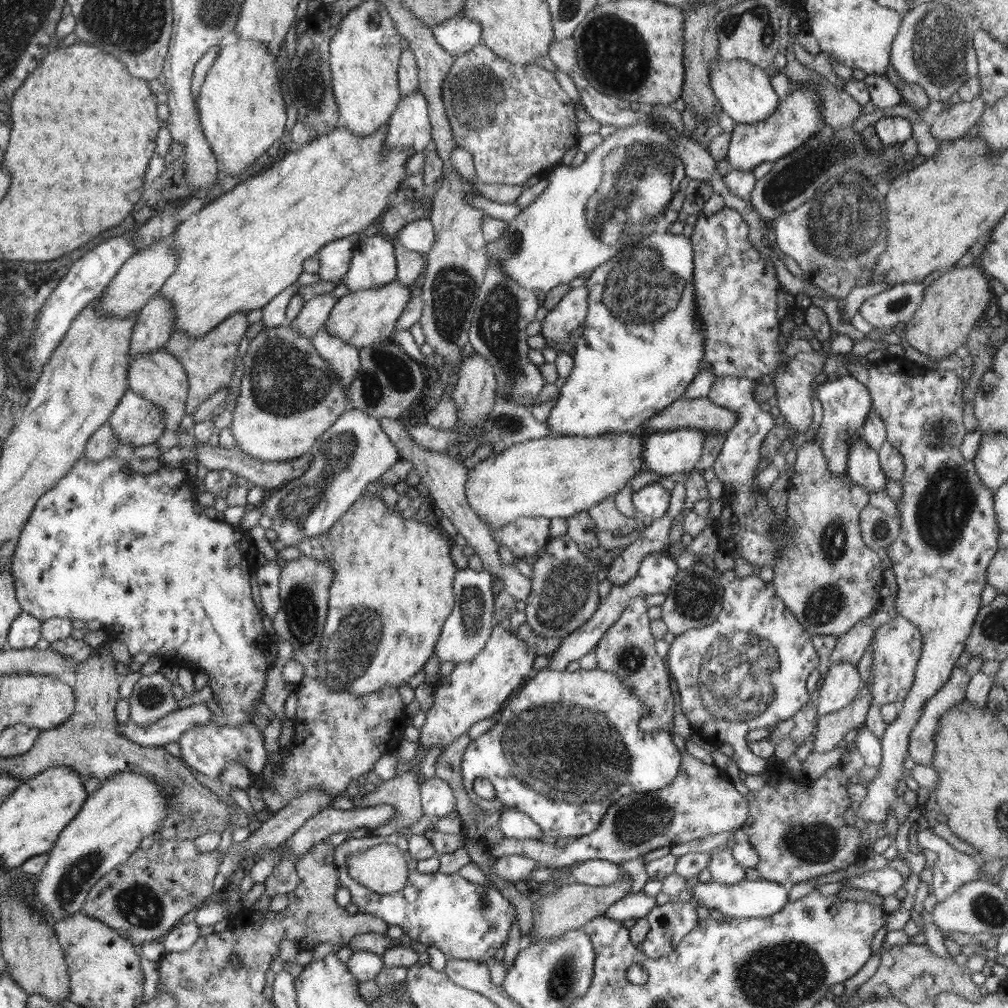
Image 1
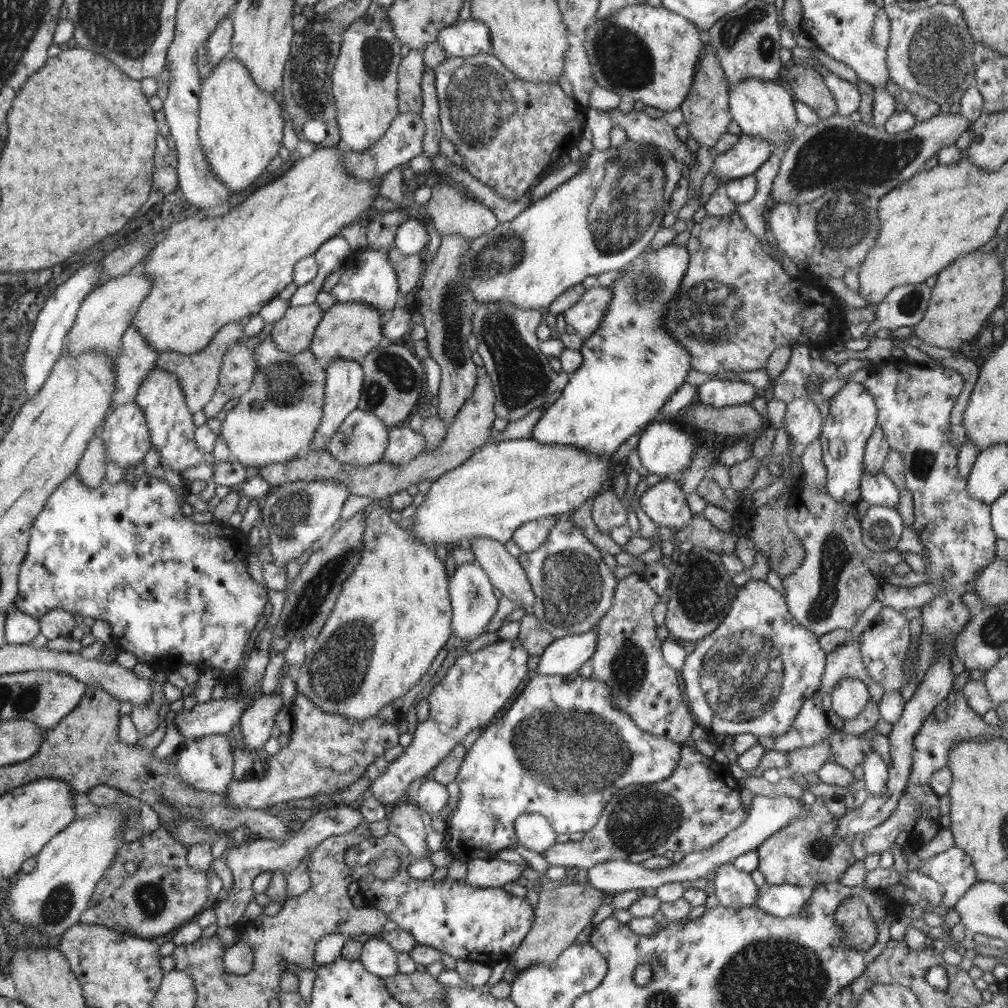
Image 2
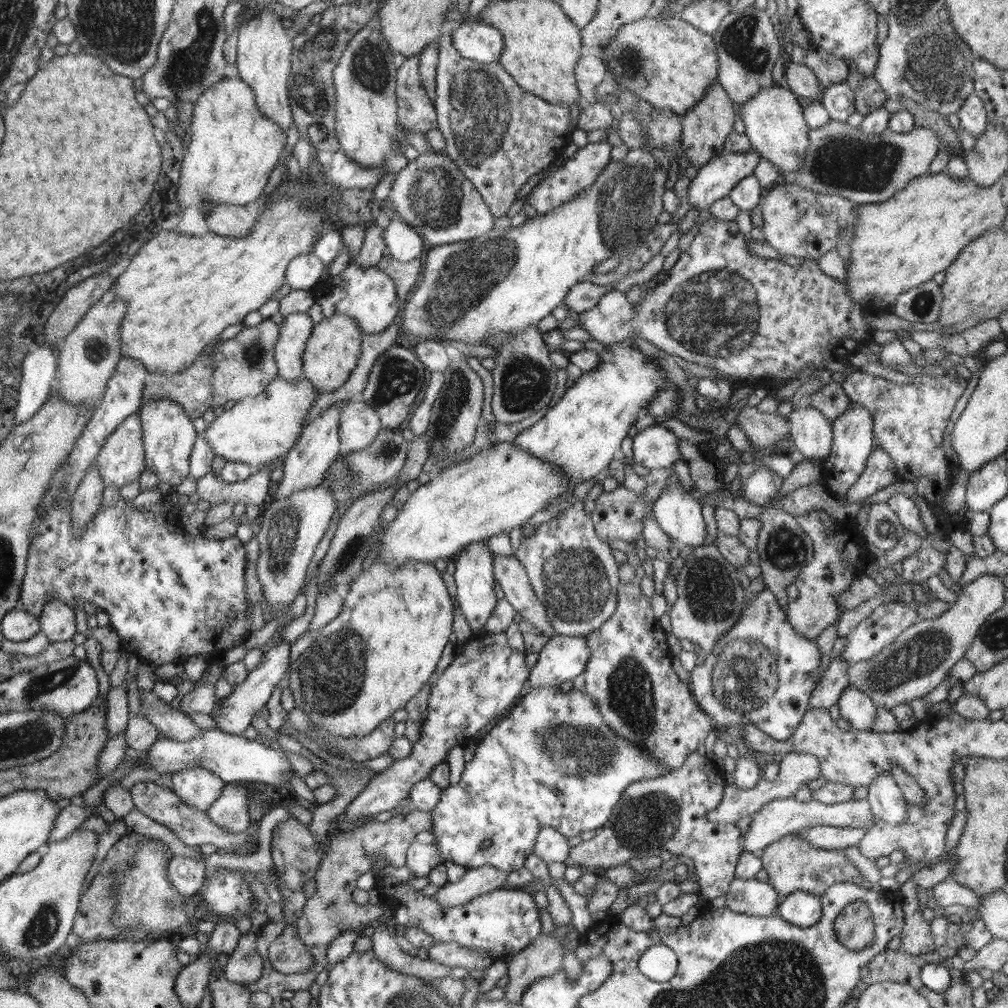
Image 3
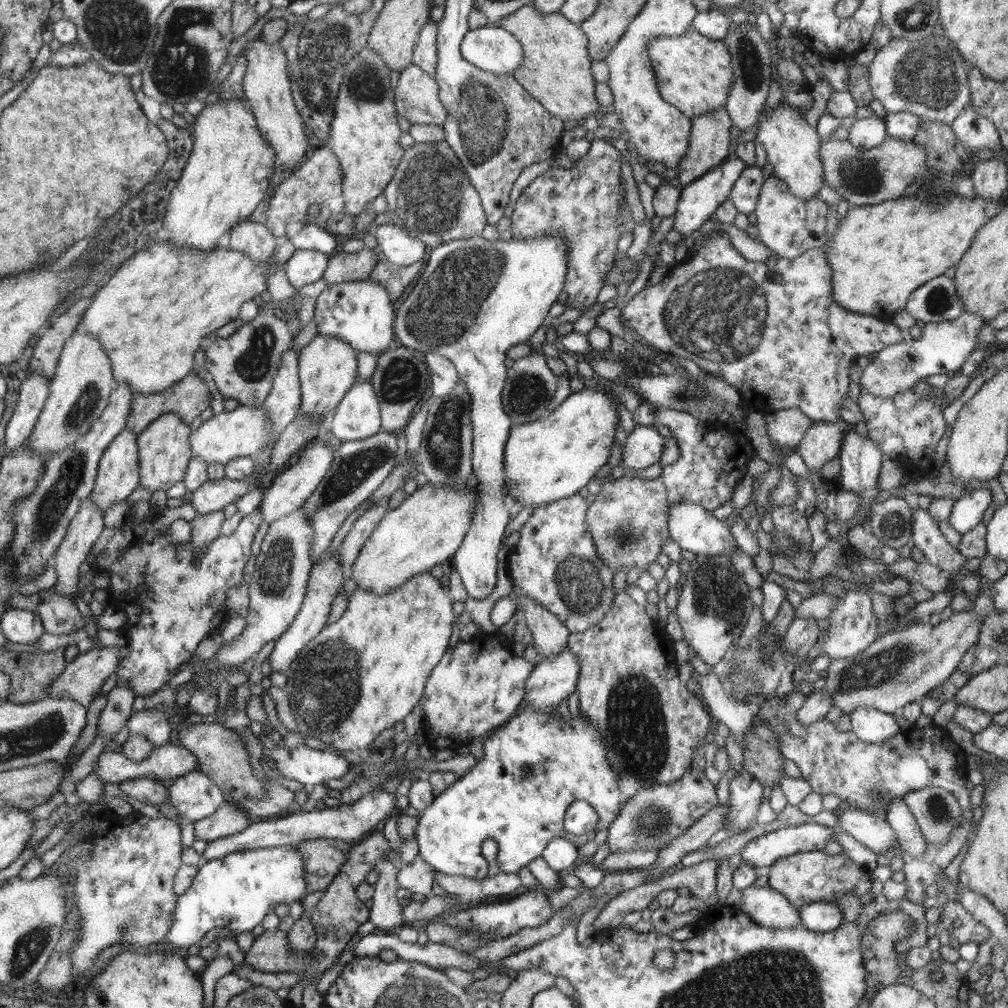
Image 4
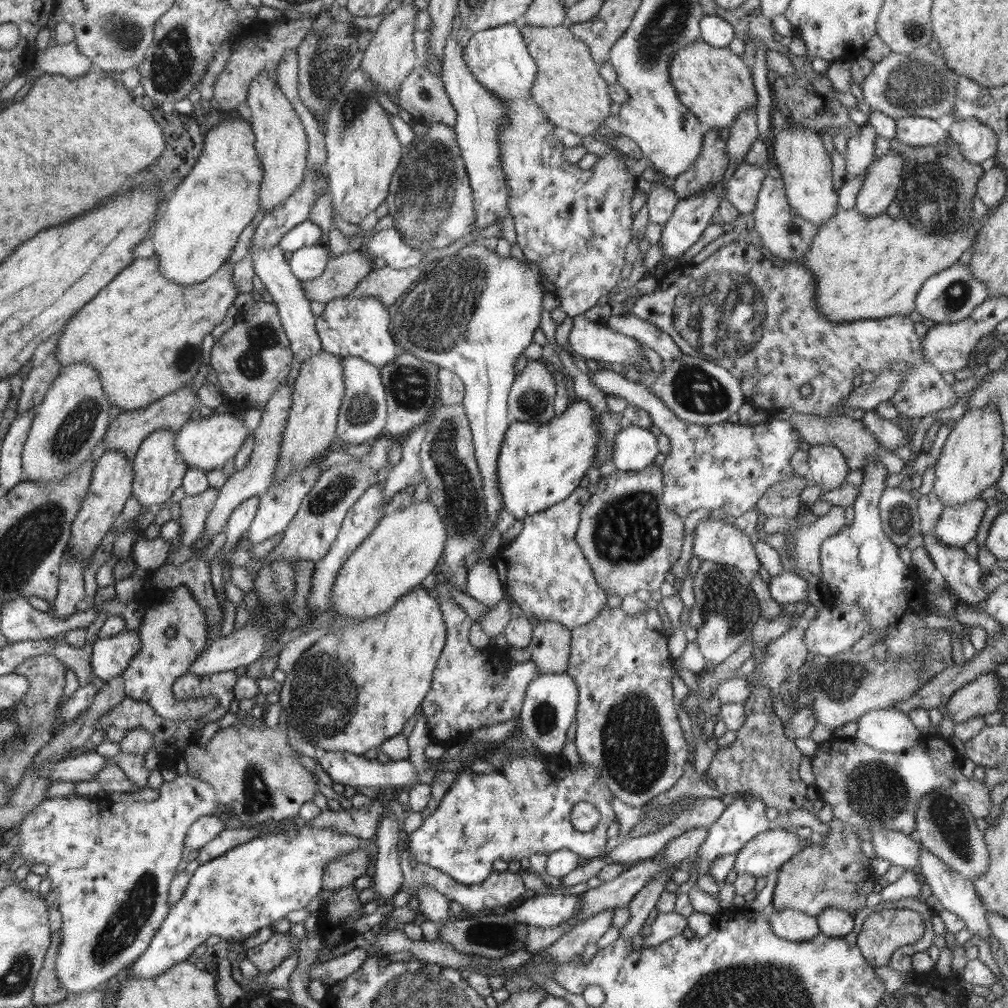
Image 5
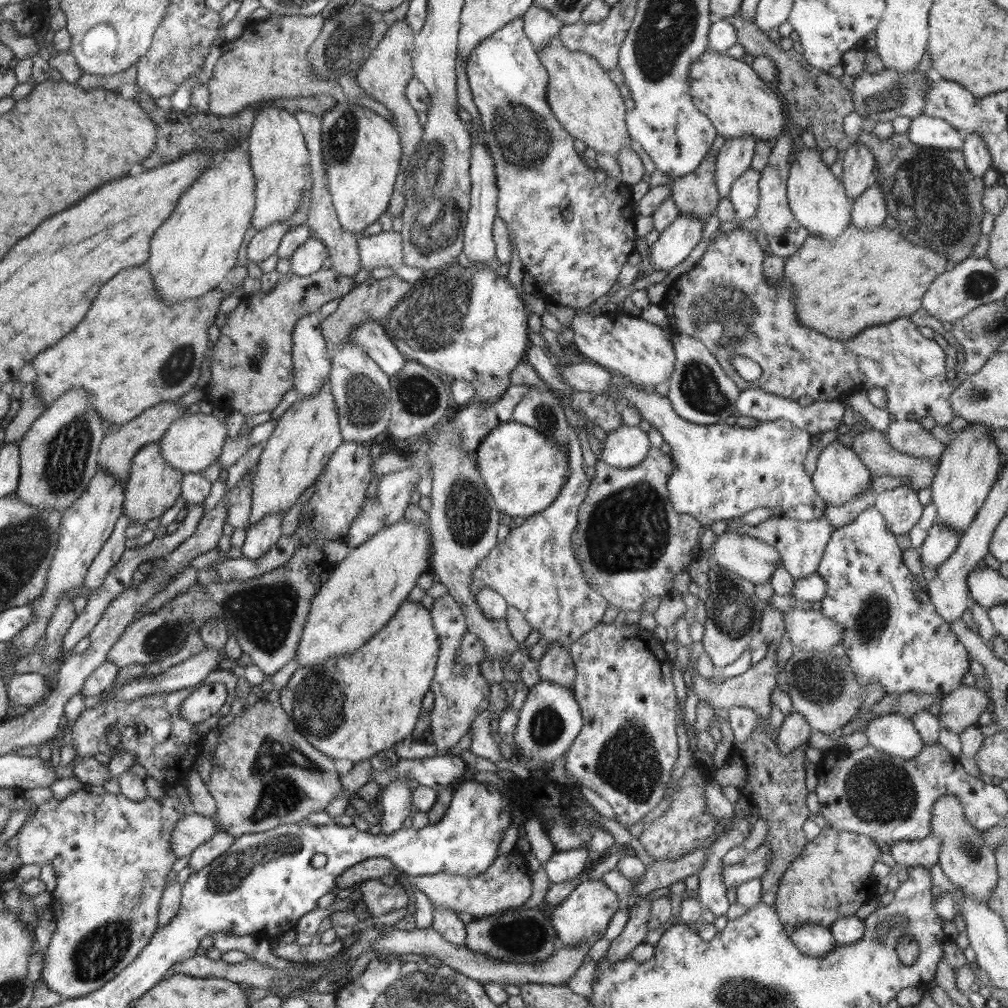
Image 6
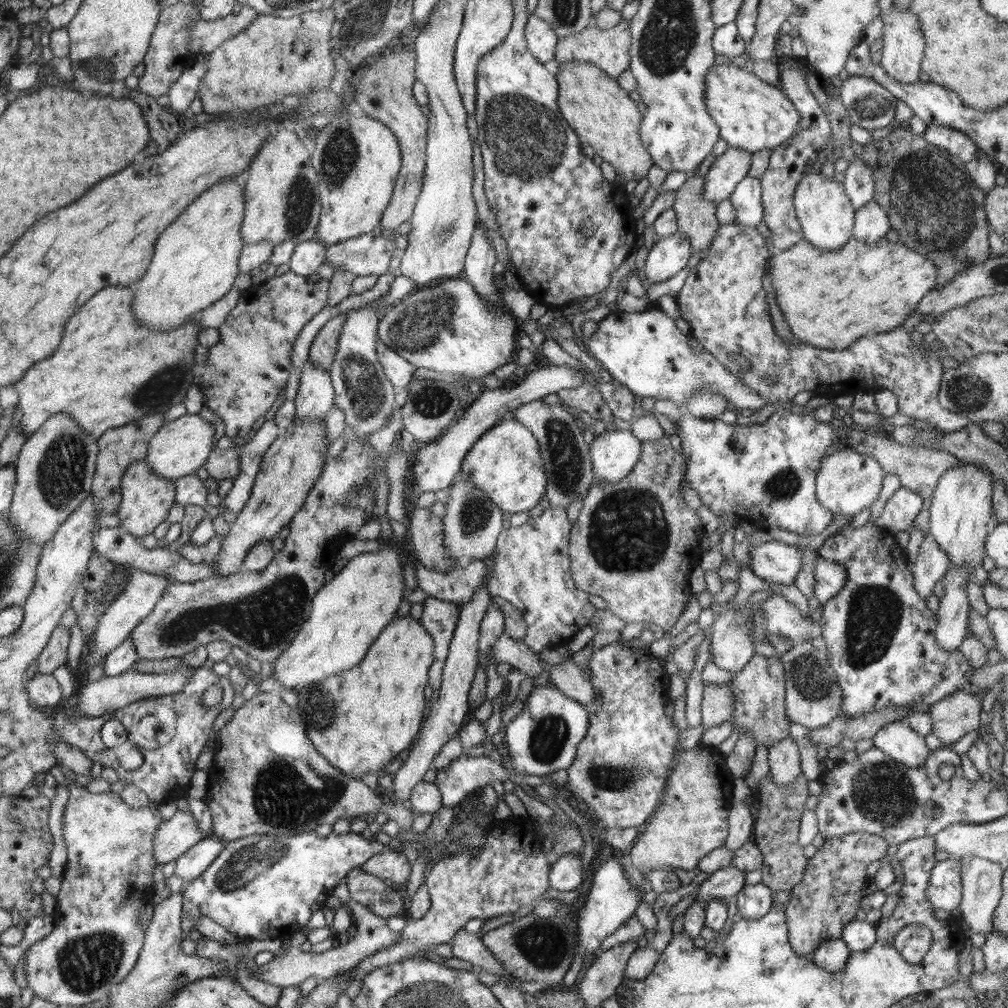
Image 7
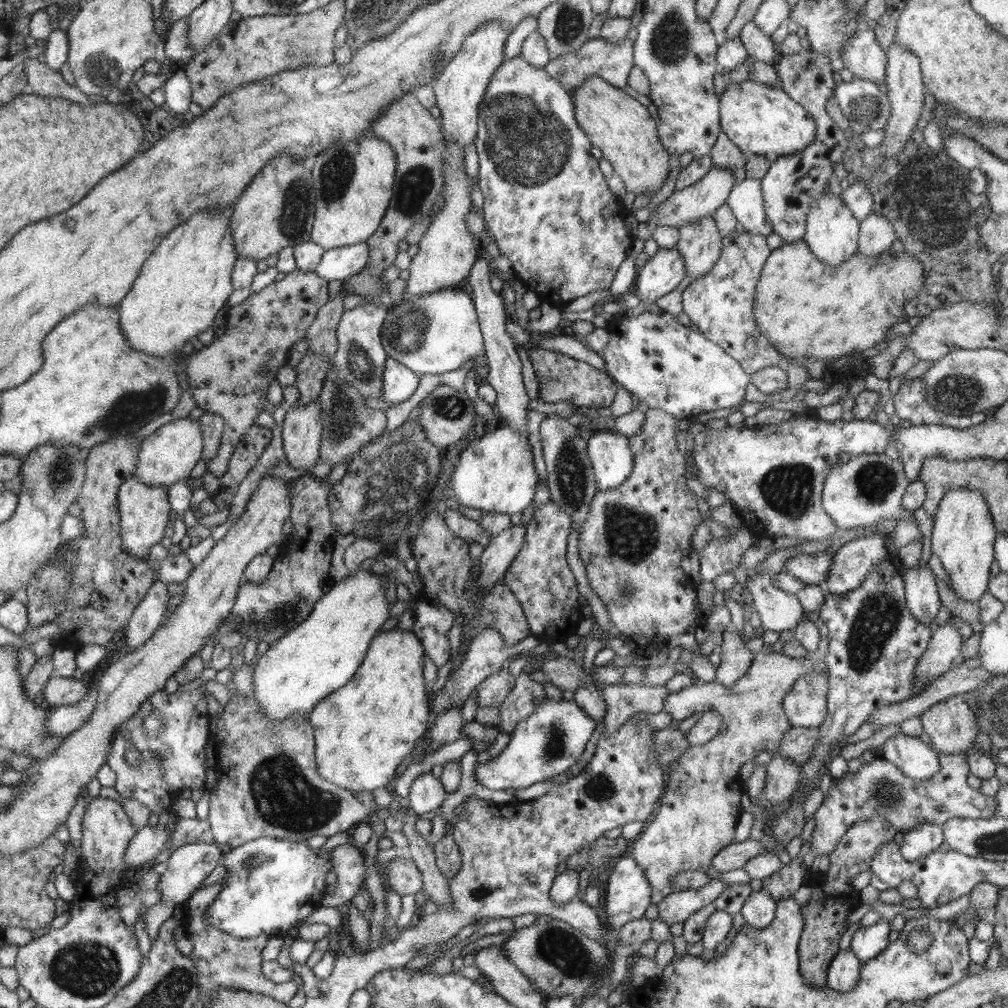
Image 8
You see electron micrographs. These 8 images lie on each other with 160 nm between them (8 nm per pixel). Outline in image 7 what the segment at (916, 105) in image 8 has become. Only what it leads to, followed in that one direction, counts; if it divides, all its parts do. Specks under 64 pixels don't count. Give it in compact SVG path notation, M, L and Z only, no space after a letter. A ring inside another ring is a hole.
M910 7L903 11L890 9L884 12L884 27L881 36L883 49L879 64L894 80L903 83L915 83L920 78L921 60L924 56L925 38L918 18Z

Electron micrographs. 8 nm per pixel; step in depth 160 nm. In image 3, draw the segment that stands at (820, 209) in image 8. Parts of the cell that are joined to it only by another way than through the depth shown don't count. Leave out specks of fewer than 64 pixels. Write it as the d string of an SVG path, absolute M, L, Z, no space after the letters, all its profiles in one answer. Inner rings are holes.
M779 84L760 89L739 108L739 116L745 126L745 135L761 158L768 159L783 173L801 169L808 150L809 128L802 115L805 103L792 91Z

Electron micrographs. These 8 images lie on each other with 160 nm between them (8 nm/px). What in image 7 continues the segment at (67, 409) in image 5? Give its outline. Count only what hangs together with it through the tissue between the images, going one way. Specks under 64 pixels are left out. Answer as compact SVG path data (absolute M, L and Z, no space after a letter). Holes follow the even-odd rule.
M58 413L48 417L41 428L26 439L14 462L15 489L8 515L6 515L11 529L19 539L26 539L41 548L50 542L58 527L90 495L98 451L97 439L82 430L70 413Z

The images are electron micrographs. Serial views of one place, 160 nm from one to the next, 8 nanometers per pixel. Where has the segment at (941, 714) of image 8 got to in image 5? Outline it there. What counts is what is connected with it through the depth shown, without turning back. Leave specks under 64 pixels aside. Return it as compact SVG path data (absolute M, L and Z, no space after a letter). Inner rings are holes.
M995 672L978 675L973 681L970 681L958 689L946 704L946 714L954 724L962 724L968 718L982 718L987 714L998 712L1002 704L1002 692L1004 684L998 681L998 674Z

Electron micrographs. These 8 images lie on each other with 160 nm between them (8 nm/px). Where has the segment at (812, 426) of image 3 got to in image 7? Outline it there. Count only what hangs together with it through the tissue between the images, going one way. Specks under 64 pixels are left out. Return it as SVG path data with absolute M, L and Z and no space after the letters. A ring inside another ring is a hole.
M843 446L832 450L821 460L815 480L816 499L834 515L853 517L876 502L882 490L882 480L886 476L874 457Z

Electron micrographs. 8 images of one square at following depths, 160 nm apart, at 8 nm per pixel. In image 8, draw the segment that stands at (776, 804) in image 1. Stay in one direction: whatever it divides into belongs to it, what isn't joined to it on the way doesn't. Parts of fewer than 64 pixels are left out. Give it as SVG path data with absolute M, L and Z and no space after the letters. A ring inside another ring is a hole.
M881 816L854 823L842 836L838 846L834 848L834 852L830 854L828 871L823 874L815 874L814 879L807 882L812 894L807 904L801 906L804 926L799 938L798 954L799 972L802 980L810 988L828 988L828 967L840 950L838 942L847 931L849 914L859 907L856 904L850 904L850 902L854 902L854 898L858 898L858 892L851 885L851 880L858 873L871 868L871 862L878 847L894 841L896 833L896 828Z

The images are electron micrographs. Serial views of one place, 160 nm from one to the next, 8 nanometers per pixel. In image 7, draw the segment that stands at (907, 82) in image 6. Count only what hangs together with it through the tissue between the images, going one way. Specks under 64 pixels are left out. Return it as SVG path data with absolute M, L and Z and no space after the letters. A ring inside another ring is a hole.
M852 75L839 89L852 124L872 131L884 129L893 122L895 96L879 82Z

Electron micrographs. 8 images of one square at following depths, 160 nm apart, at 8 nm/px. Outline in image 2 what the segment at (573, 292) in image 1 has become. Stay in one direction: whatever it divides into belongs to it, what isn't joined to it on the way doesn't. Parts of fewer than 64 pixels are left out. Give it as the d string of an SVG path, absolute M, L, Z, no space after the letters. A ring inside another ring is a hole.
M596 284L595 287L588 288L576 304L562 312L565 321L574 327L580 337L588 338L598 330L612 298L612 289Z

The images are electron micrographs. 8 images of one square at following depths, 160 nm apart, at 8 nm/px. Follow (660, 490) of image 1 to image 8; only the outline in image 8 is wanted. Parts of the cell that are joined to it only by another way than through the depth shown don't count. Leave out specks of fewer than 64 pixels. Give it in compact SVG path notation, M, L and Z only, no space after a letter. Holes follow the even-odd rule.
M800 553L788 558L782 570L792 574L798 580L806 583L821 585L831 567L833 555L827 553Z

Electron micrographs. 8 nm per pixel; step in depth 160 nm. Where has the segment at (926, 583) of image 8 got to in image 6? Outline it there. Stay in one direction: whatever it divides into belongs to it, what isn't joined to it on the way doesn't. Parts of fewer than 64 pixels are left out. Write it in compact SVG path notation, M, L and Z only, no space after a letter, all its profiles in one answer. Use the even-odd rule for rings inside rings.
M938 520L929 528L928 536L922 543L921 562L930 568L938 569L940 565L956 550L960 535Z

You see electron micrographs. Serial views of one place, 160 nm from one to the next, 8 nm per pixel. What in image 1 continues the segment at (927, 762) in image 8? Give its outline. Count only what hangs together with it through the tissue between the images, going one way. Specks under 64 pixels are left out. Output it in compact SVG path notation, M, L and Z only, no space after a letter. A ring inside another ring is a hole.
M853 664L830 665L820 685L820 696L815 701L818 716L846 708L858 696L857 690L862 684L858 669Z

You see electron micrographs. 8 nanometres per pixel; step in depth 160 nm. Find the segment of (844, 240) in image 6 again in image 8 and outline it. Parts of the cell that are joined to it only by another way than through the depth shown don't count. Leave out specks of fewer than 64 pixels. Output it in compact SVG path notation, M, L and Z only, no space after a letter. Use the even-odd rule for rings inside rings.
M802 240L785 243L771 250L756 284L753 306L755 323L790 364L807 370L804 363L814 359L829 367L842 356L861 353L882 342L889 328L902 321L906 301L914 299L922 291L922 274L922 266L916 258L905 253L895 253L892 249L876 258L864 258L862 254L856 253L842 266L830 268L824 266Z

